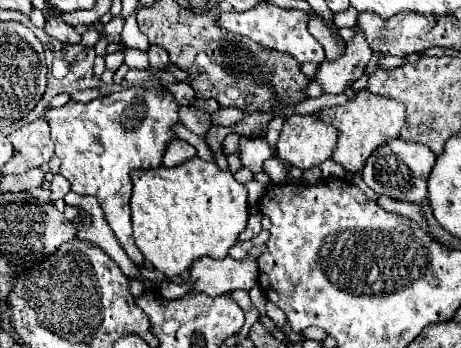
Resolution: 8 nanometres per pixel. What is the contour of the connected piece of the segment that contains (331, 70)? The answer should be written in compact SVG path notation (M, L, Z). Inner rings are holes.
M356 31L356 37L350 43L346 43L346 51L340 59L324 61L320 65L316 81L326 93L342 93L350 81L358 79L364 73L364 67L370 61L370 57L370 45L362 39L360 31Z

